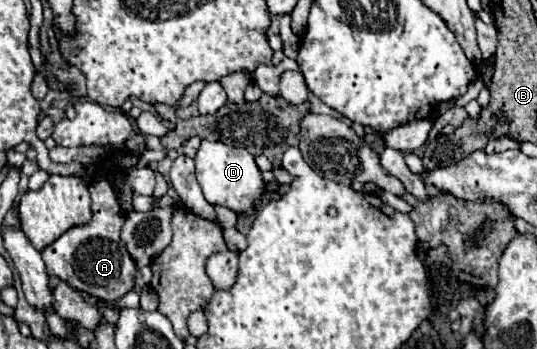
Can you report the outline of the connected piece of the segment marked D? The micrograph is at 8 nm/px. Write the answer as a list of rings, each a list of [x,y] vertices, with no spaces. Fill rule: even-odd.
[[[201,142],[201,148],[195,154],[195,174],[207,202],[213,206],[225,206],[233,210],[237,216],[253,214],[255,204],[261,200],[265,192],[265,180],[255,164],[255,158],[249,152],[245,152],[245,148],[229,146],[223,142]]]

